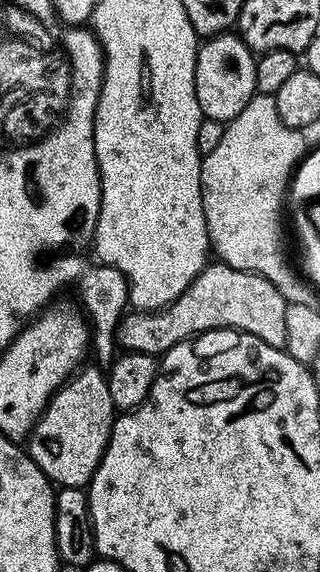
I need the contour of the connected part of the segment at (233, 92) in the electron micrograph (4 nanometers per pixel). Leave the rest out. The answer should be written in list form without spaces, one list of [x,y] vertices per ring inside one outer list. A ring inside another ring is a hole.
[[[221,33],[205,38],[196,48],[194,89],[205,119],[227,124],[246,105],[254,94],[254,53],[236,33]]]

